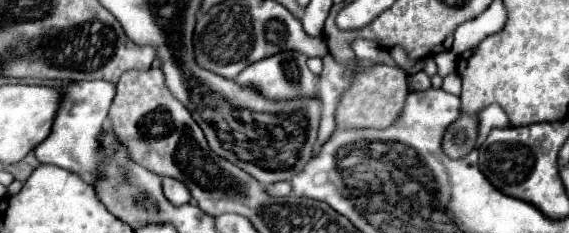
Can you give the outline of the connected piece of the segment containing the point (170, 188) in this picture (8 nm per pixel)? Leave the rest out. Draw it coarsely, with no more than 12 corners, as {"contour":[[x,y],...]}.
{"contour":[[163,177],[163,191],[173,205],[191,199],[189,189],[173,177]]}

